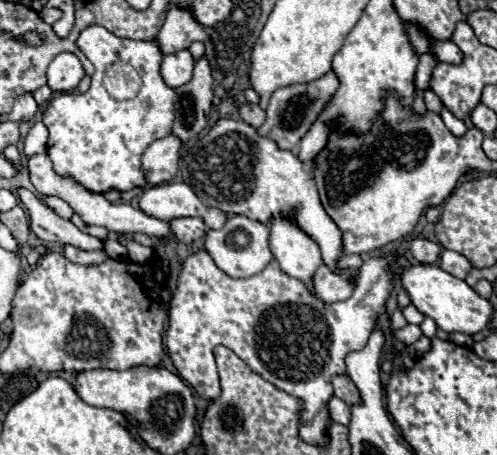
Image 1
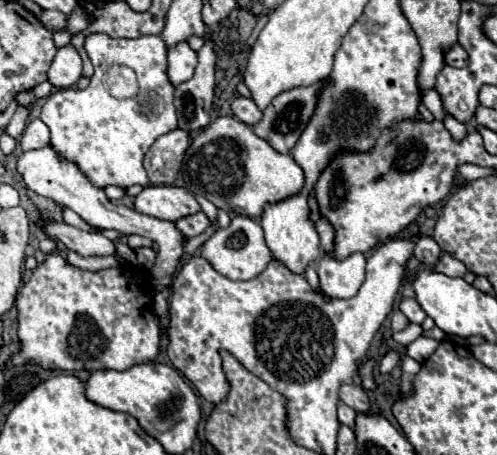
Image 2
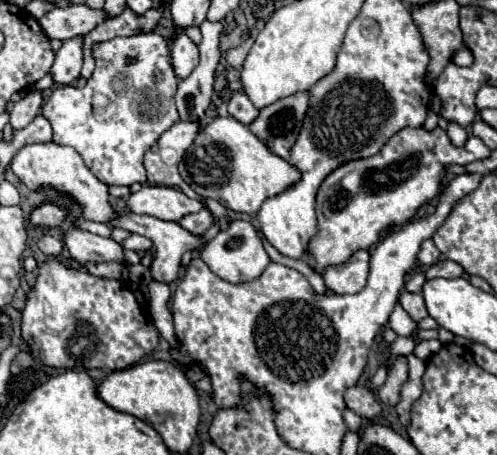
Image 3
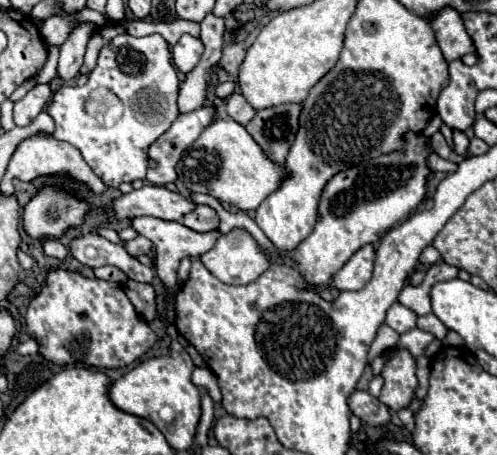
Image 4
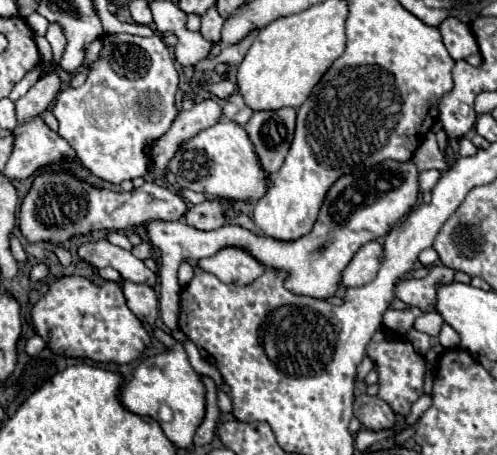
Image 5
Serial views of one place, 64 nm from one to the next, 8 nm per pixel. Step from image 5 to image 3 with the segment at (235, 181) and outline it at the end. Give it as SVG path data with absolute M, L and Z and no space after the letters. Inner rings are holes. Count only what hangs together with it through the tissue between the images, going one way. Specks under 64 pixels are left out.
M218 116L198 132L196 140L184 154L180 176L196 194L220 202L226 210L248 216L256 214L264 200L286 192L302 178L298 168L294 168L286 158L276 156L232 116Z

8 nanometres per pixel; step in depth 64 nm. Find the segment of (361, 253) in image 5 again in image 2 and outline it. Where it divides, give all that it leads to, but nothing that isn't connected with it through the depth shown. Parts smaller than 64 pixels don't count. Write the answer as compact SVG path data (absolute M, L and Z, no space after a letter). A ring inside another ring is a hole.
M352 254L344 260L322 256L318 262L320 292L326 298L352 298L364 282L364 254Z

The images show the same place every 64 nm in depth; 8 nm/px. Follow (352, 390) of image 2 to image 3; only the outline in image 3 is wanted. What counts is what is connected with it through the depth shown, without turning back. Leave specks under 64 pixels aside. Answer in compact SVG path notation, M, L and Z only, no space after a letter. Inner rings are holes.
M358 384L350 386L344 392L344 402L350 410L354 410L358 416L362 416L366 420L376 420L380 416L380 404L376 402L374 394Z

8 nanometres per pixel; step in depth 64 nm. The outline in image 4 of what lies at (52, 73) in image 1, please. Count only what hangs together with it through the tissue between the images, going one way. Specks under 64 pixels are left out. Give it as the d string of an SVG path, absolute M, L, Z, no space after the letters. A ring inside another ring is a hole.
M80 24L72 30L68 40L60 46L60 58L58 58L58 76L62 80L72 80L78 76L78 70L84 60L86 44L96 30L94 24Z

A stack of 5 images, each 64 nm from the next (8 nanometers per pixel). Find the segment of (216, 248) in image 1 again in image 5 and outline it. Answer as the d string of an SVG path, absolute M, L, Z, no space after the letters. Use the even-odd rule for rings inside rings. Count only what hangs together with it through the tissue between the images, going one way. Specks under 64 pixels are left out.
M236 246L220 248L220 252L216 252L214 256L202 258L198 266L204 272L214 274L224 284L236 286L246 286L254 282L266 270L266 266L260 264L248 250Z

